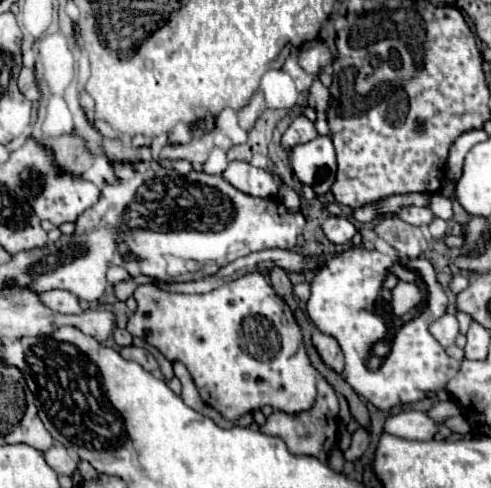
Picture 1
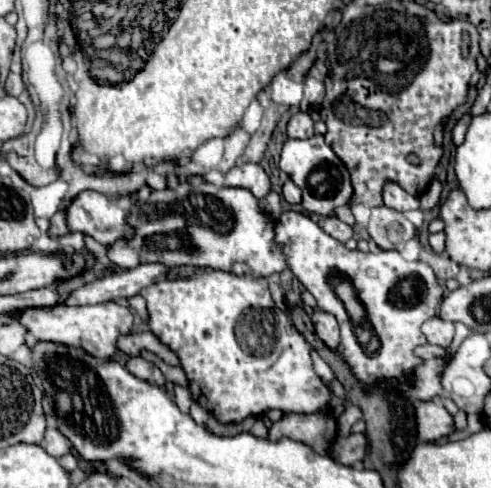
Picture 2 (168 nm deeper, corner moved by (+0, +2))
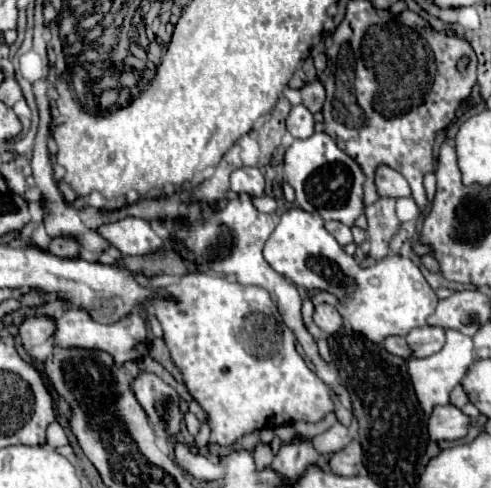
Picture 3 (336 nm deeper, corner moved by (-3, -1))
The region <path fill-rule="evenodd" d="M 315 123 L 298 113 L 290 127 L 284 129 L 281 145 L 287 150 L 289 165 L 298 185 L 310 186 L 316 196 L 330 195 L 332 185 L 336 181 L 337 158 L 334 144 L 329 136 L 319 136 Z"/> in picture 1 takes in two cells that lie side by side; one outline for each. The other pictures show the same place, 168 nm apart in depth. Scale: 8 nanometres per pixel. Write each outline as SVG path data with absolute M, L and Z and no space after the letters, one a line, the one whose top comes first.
M298 113L296 119L292 121L292 125L288 129L287 126L285 127L283 136L281 136L281 145L288 151L294 145L301 145L316 139L319 135L314 124L313 121L308 120L303 114Z
M319 136L288 150L289 165L298 185L310 186L316 196L330 195L336 181L337 158L329 136Z

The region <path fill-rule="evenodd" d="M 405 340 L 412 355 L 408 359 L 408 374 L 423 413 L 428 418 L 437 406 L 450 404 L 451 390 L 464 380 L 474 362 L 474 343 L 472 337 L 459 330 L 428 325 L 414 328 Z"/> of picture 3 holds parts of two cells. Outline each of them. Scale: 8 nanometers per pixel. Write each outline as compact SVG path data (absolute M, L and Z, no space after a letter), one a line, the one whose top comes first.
M422 326L411 330L405 336L412 357L428 358L439 352L445 344L445 329L436 326Z
M445 329L443 348L428 358L408 359L408 374L414 386L415 395L426 417L431 417L433 409L440 405L450 404L450 392L465 378L474 362L474 343L472 337L459 330Z

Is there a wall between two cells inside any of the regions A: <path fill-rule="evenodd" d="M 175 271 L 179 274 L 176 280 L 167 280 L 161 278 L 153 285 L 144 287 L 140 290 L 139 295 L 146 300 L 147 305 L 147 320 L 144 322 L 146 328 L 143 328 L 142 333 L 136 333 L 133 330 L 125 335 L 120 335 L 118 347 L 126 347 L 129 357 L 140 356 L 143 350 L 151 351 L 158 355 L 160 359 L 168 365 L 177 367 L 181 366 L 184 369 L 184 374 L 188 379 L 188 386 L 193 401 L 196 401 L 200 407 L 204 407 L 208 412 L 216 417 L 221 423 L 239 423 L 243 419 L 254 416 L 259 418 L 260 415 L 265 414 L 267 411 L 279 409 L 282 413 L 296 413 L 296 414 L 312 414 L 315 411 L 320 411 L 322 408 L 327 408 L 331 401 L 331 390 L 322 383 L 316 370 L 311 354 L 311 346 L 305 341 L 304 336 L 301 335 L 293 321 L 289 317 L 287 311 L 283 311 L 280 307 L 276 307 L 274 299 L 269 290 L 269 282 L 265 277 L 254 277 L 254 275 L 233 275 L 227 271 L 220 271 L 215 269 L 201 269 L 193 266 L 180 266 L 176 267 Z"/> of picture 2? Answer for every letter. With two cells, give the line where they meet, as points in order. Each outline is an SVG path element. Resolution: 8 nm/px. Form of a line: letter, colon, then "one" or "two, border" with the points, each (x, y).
A: two, border (145, 328), (175, 354), (181, 365)

